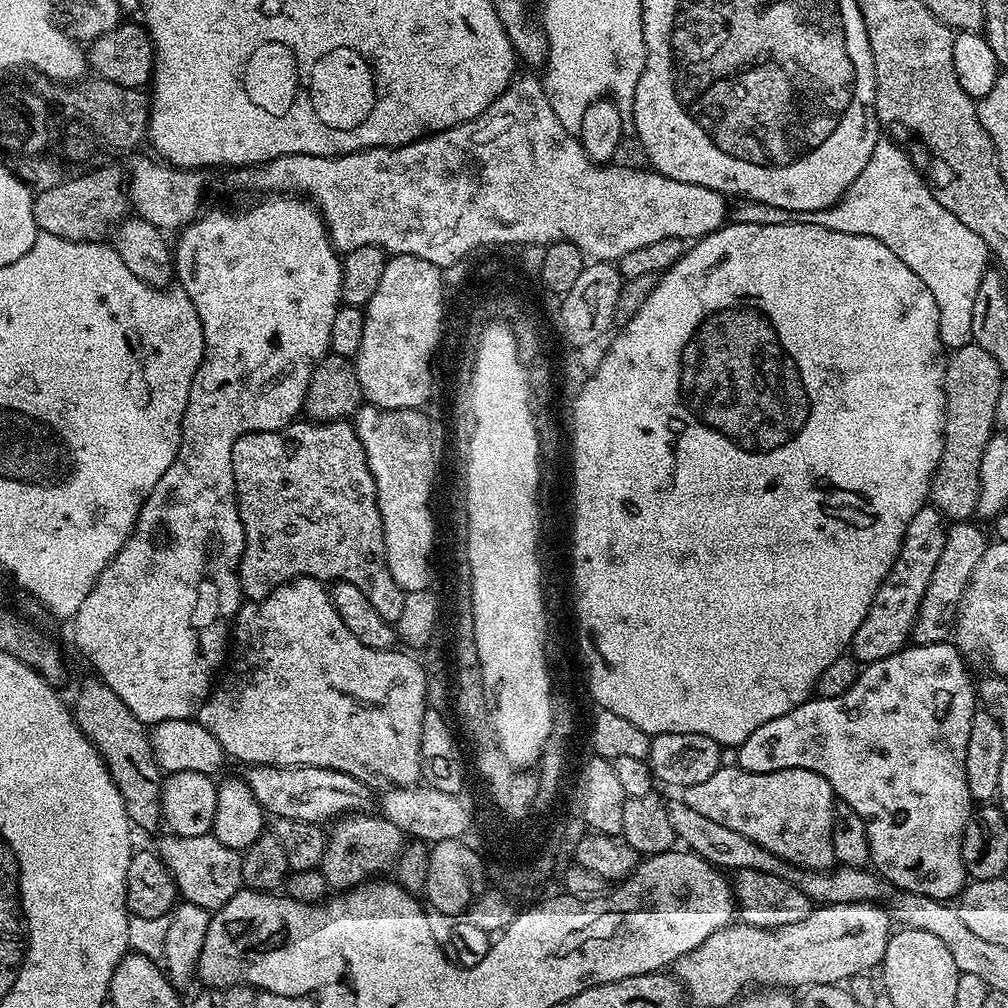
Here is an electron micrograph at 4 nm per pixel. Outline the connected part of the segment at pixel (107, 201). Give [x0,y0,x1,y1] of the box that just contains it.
[32,164,129,244]

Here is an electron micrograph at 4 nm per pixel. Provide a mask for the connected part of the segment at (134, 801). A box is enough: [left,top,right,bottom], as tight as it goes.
[70,678,162,832]

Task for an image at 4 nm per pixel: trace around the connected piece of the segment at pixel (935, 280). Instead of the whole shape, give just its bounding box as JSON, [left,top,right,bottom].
[734,138,990,350]

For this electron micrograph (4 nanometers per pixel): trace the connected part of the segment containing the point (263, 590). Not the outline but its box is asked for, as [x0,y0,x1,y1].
[232,420,404,622]

